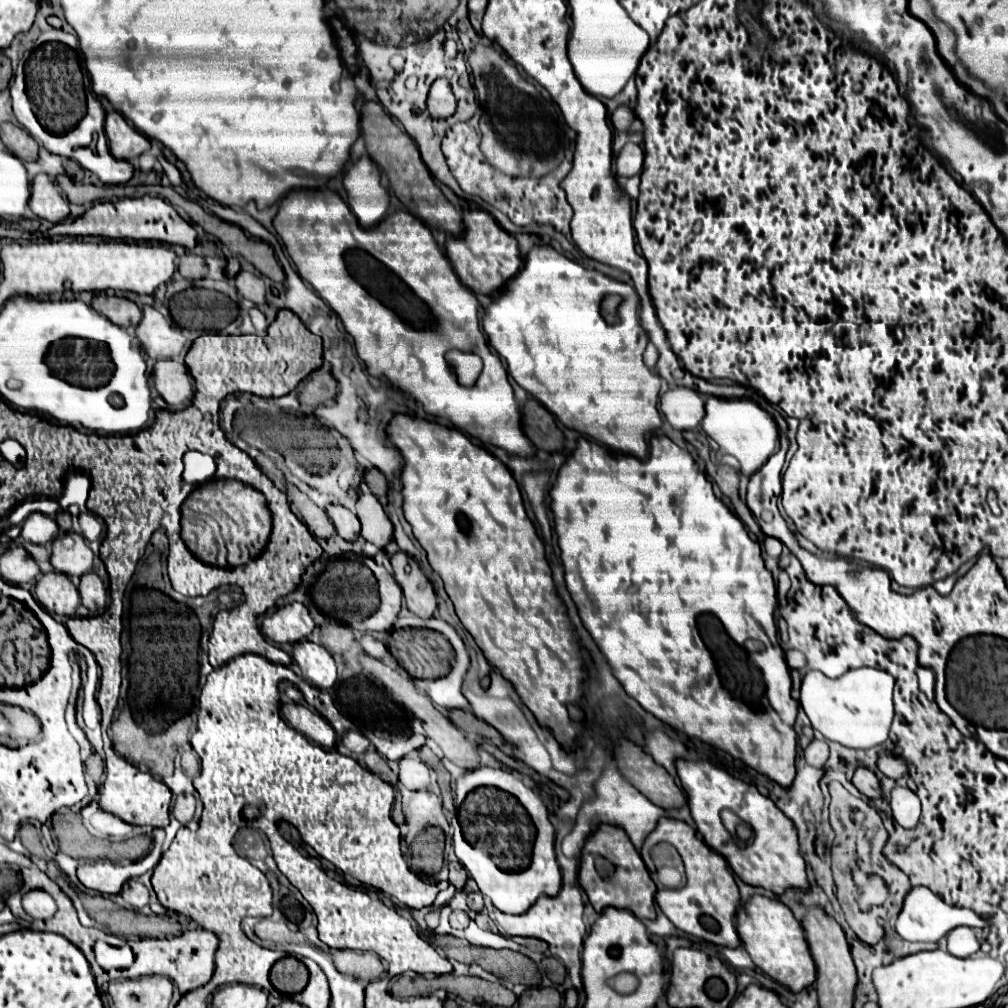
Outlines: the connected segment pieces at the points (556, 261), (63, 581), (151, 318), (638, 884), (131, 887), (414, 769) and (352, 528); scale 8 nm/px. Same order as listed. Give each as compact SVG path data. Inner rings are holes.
M548 244L534 246L524 256L520 272L512 276L502 290L492 294L492 302L484 308L482 328L492 348L506 360L510 376L564 426L576 428L616 452L634 454L638 458L646 456L648 444L644 438L662 426L662 414L658 410L660 376L642 360L648 334L638 322L638 296L632 286L596 270L586 270ZM610 294L622 298L612 322L606 320L602 310L602 302Z
M58 572L44 574L36 582L34 594L36 600L52 614L56 612L56 614L74 616L80 604L80 594L74 582L66 574L58 574Z
M142 306L142 320L136 328L136 338L154 360L172 358L186 346L186 338L180 328L168 324L168 320L152 306Z
M598 824L598 828L588 834L580 854L578 880L596 912L600 912L606 906L614 906L618 910L634 912L634 916L640 920L644 918L652 920L656 916L654 910L656 884L650 878L650 872L646 870L640 854L632 846L628 834L624 834L620 826Z
M136 880L127 881L120 894L133 908L140 909L149 904L149 890Z
M410 757L402 758L399 763L399 782L411 790L426 790L430 779L426 765Z
M336 505L336 512L326 512L336 532L344 540L354 542L360 534L361 524L357 516L342 505Z

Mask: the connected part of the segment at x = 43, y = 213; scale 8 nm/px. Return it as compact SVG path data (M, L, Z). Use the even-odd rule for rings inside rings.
M34 176L30 182L30 210L50 222L62 222L70 214L68 202L62 198L62 194L54 186L42 186L40 176ZM54 196L54 198L52 198Z

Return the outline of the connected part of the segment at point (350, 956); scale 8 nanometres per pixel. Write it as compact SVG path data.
M334 950L332 958L340 972L360 978L364 982L377 980L385 972L381 959L373 952Z

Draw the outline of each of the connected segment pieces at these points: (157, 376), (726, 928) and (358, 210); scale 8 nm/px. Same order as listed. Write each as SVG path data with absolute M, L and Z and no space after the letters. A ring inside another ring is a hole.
M166 360L166 362L160 362L160 364L162 364L162 368L158 370L154 366L154 374L152 374L152 382L154 382L156 392L170 406L182 404L188 398L192 398L194 388L192 388L188 368L180 362L174 362L174 360Z
M662 816L656 822L656 828L646 836L646 840L640 848L640 854L648 862L650 870L652 870L652 864L650 864L648 854L650 854L650 848L658 842L672 844L678 850L678 854L682 856L684 866L686 866L686 884L682 888L656 892L656 902L658 902L660 910L664 912L664 916L686 934L698 936L706 942L714 942L718 946L736 948L740 944L740 938L738 938L738 932L734 926L734 914L736 914L736 908L740 906L740 894L738 894L738 886L736 886L734 874L732 874L728 862L718 852L708 848L708 844L702 838L698 838L696 830L690 828L686 822L670 818L670 816ZM700 916L712 916L720 924L718 930L704 928L700 922Z
M360 158L350 166L350 174L344 178L344 188L348 192L348 206L356 214L364 228L374 226L388 212L388 192L380 184L380 172L370 158Z

